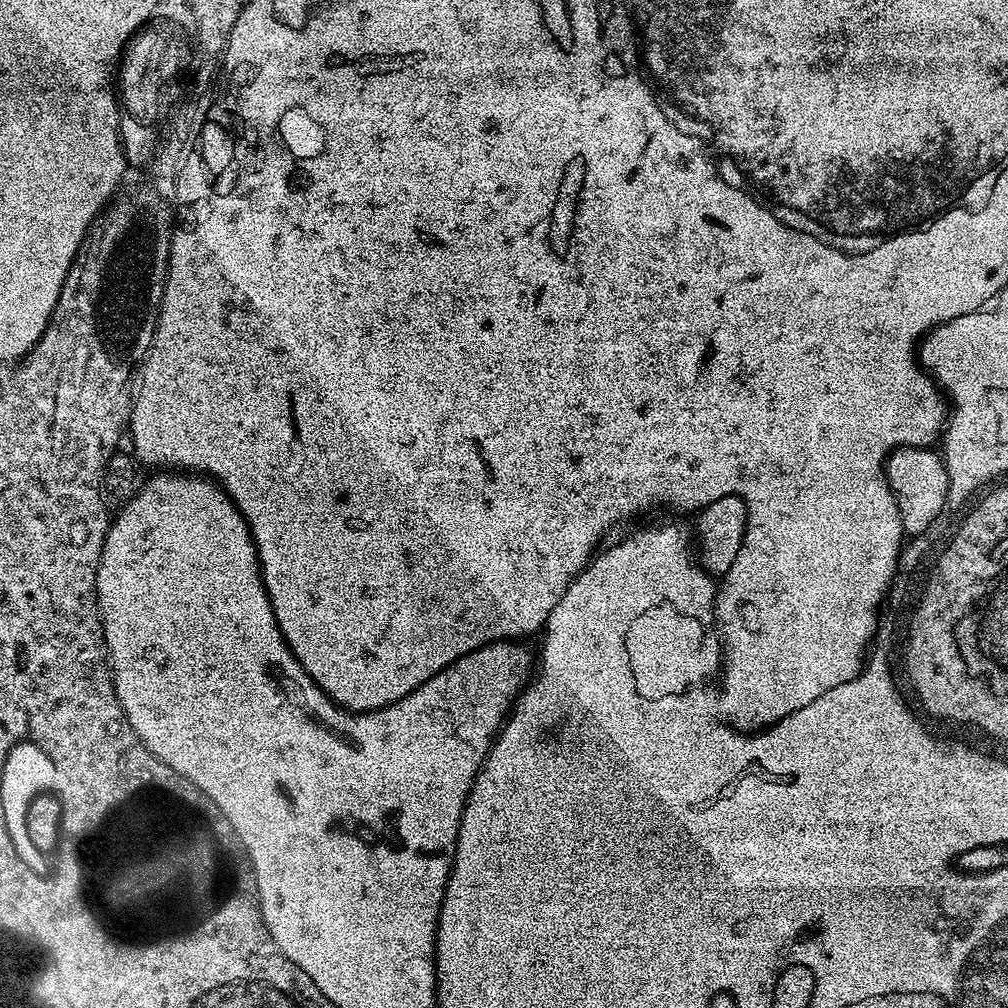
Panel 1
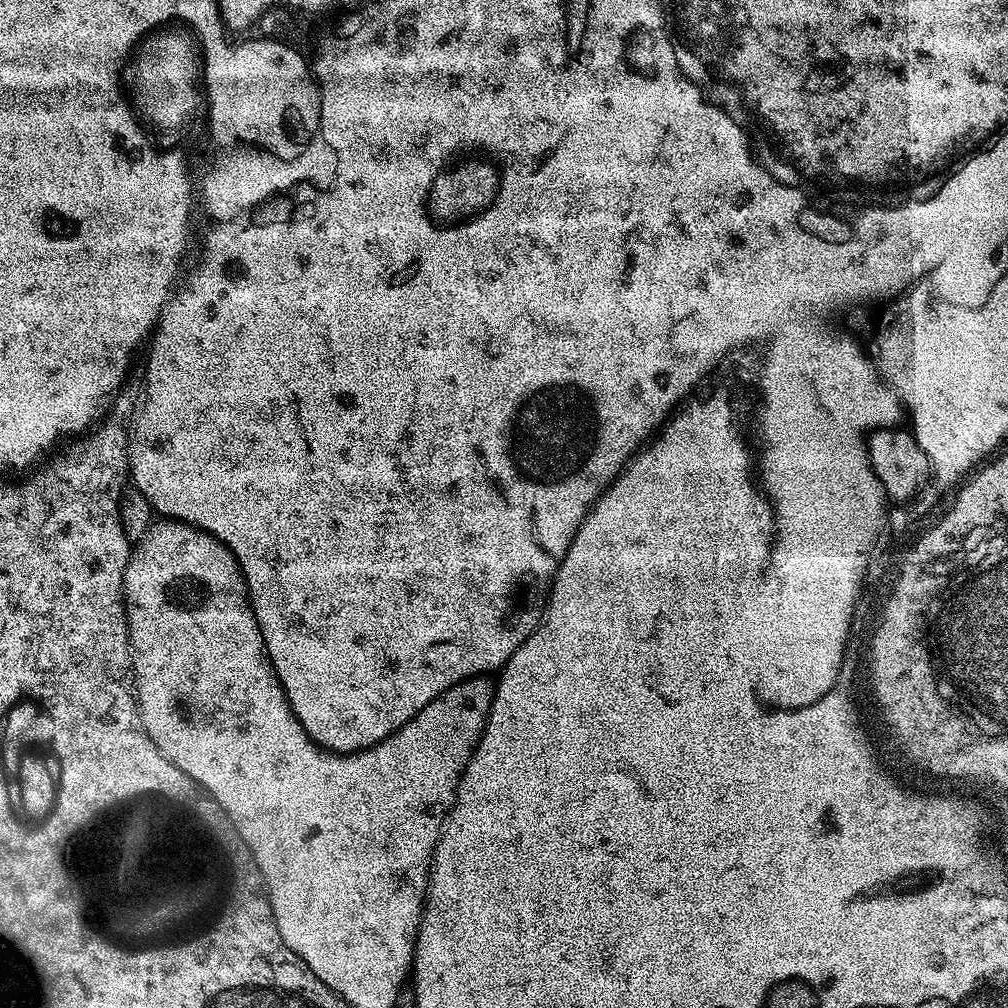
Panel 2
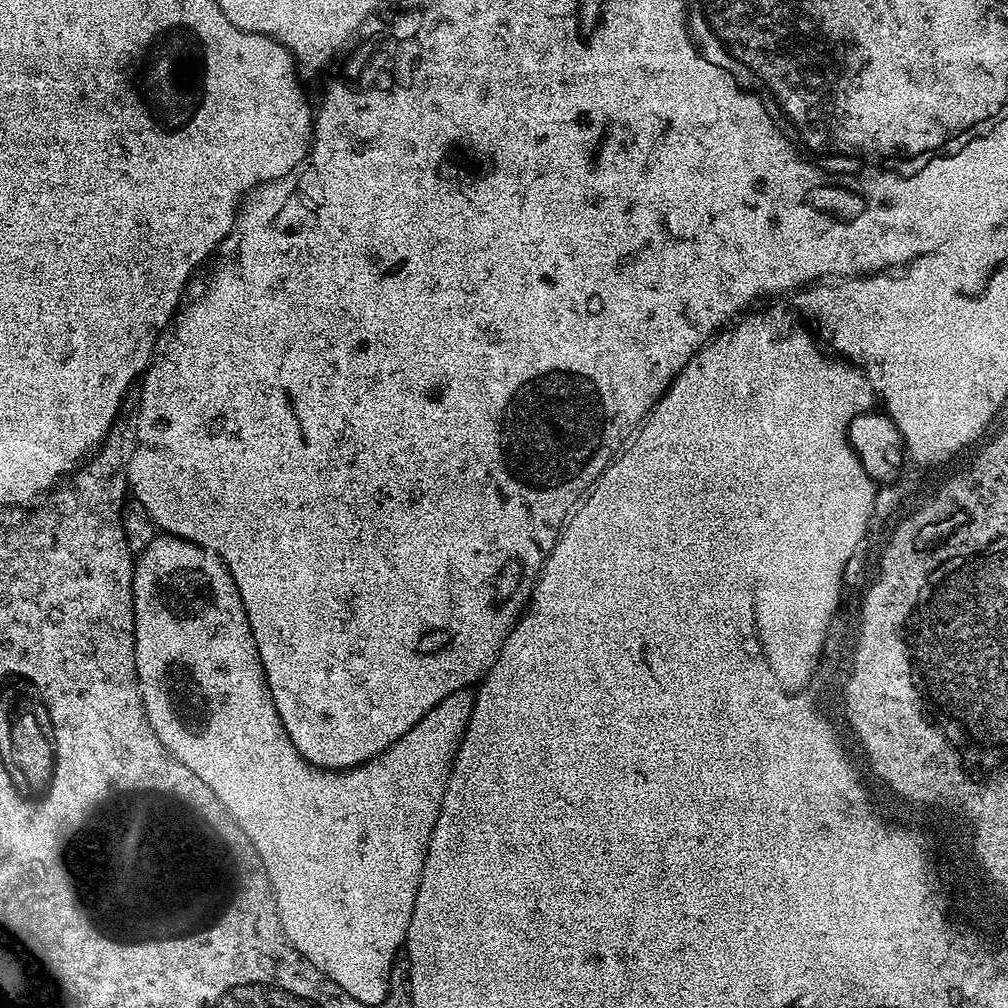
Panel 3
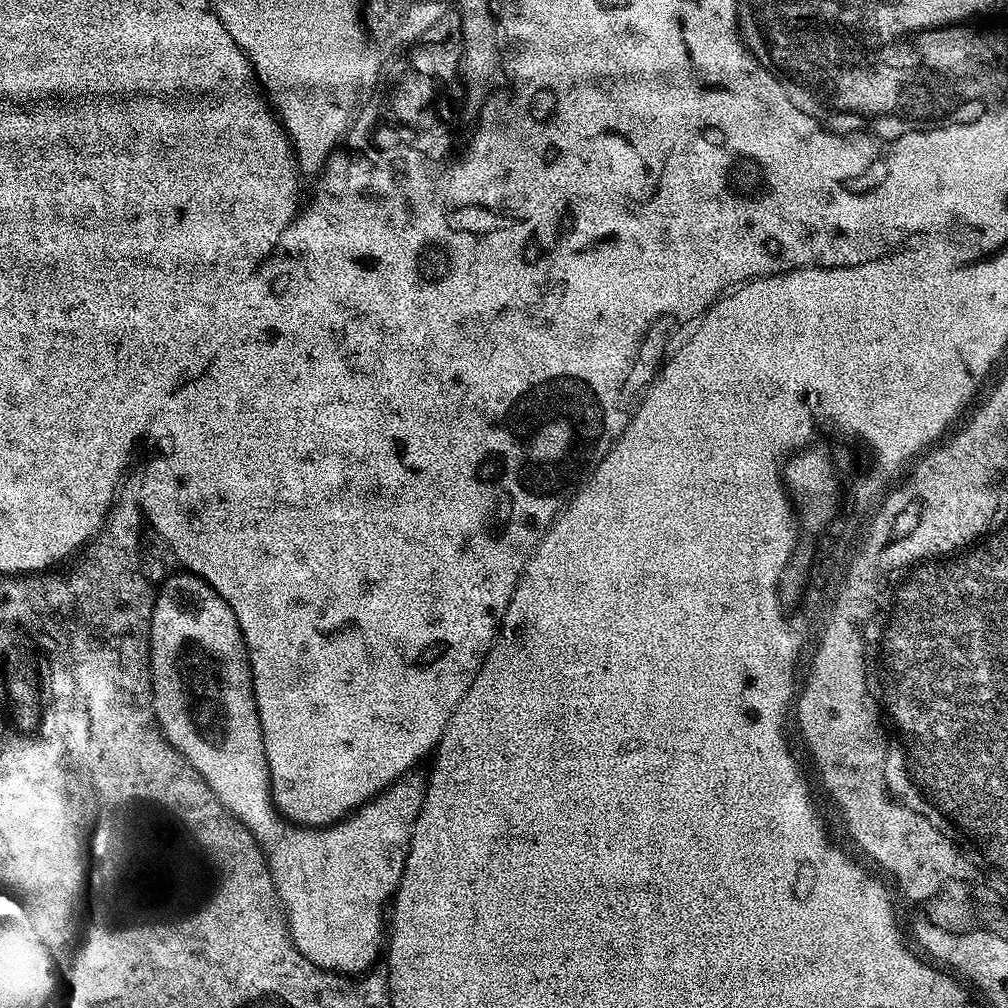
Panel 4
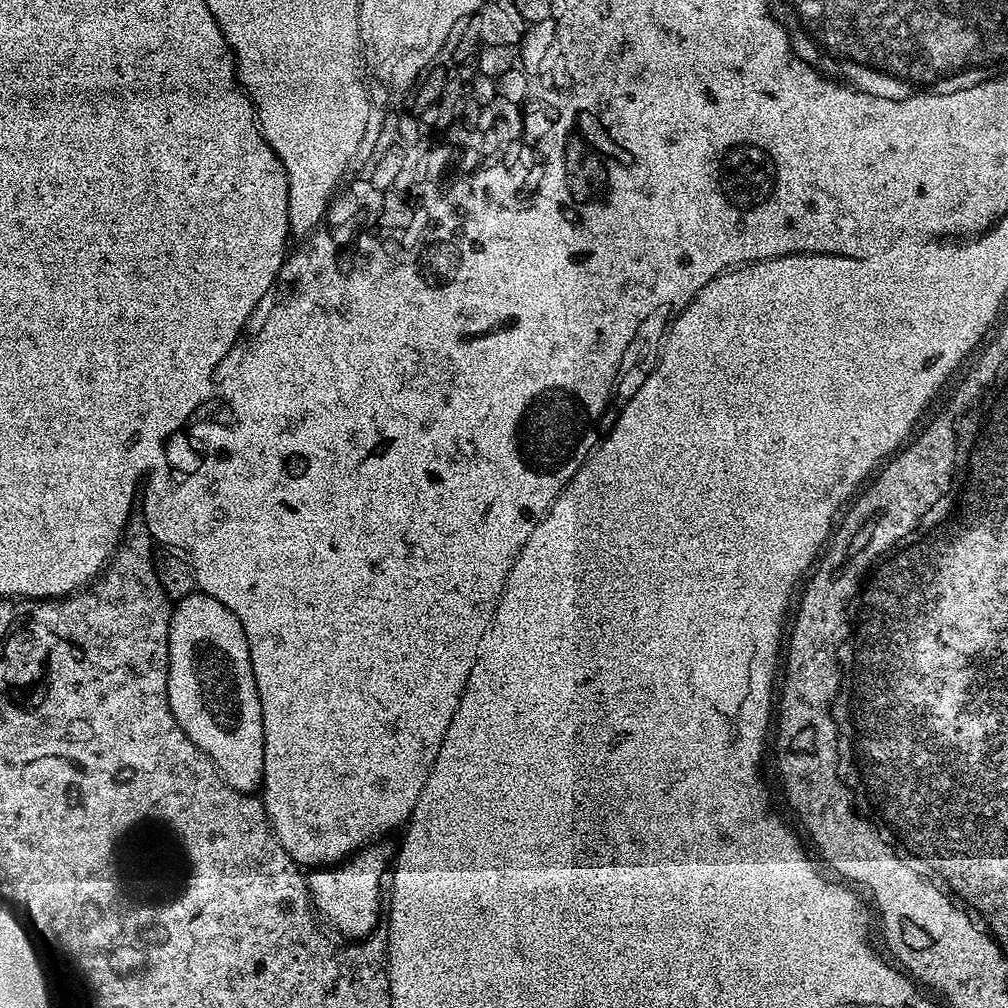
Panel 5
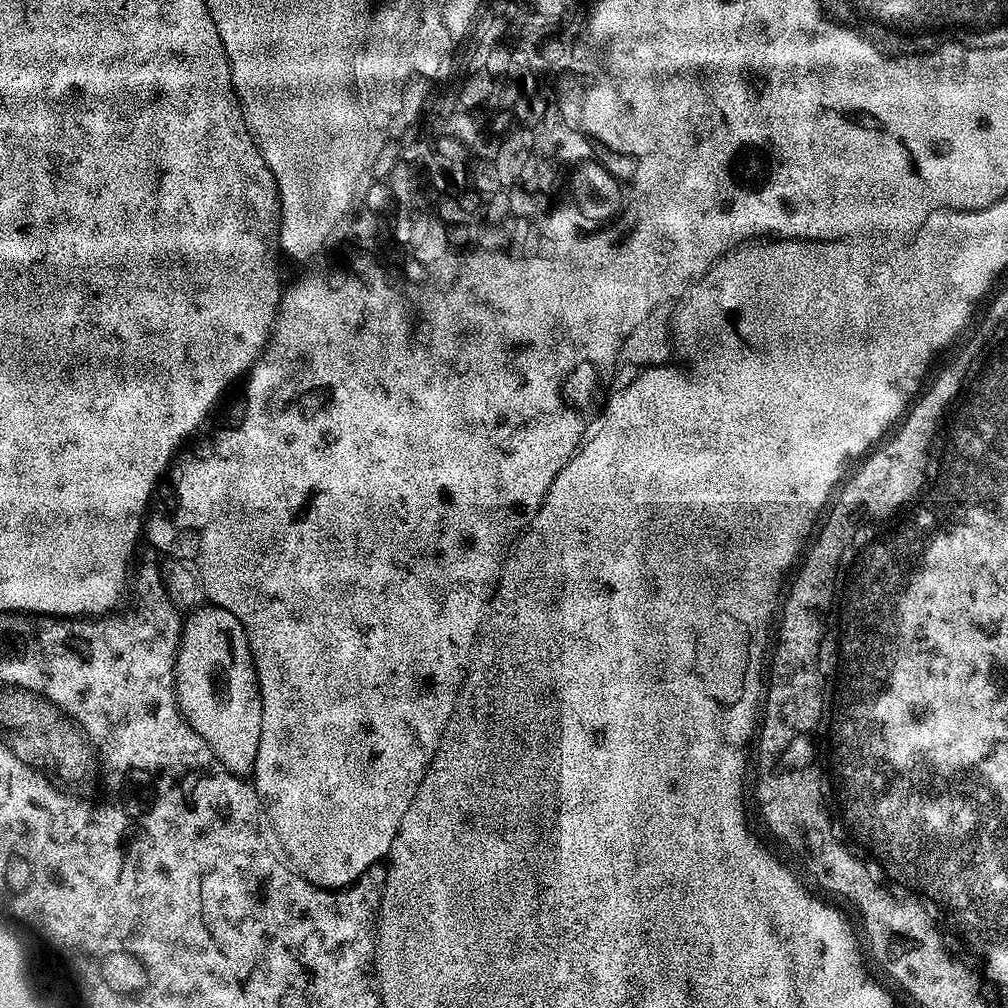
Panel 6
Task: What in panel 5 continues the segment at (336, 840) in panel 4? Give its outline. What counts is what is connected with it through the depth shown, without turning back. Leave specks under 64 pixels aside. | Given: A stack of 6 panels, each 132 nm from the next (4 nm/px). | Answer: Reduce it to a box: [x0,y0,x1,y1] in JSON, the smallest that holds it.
[168,590,390,938]

